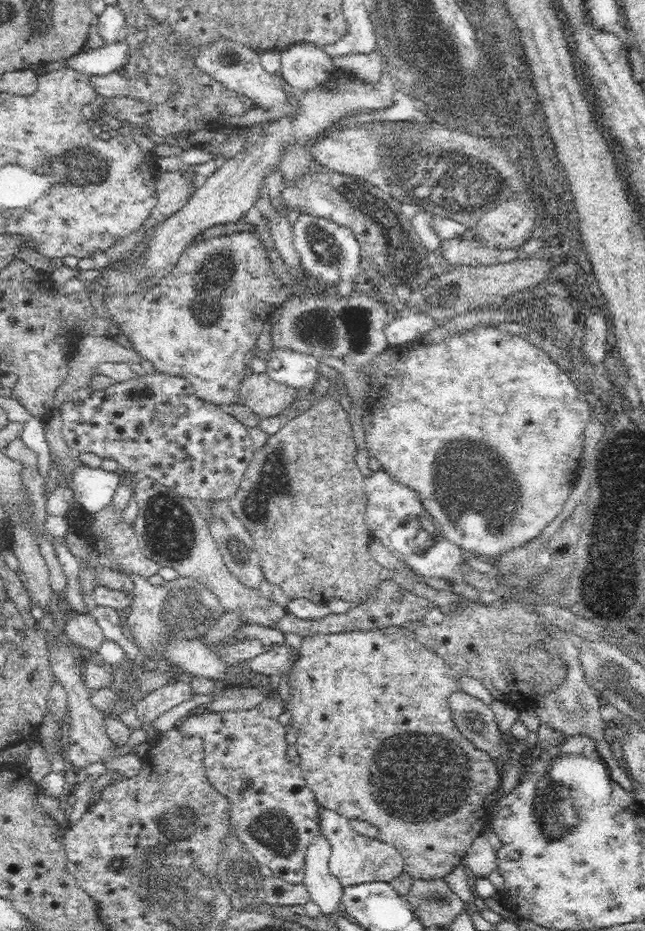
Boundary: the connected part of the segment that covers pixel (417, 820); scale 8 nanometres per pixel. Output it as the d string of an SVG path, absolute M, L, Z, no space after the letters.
M409 625L387 627L367 632L342 632L326 635L316 632L302 640L299 657L288 672L290 696L285 711L290 713L291 725L297 730L295 748L298 752L297 763L301 766L306 784L312 789L319 806L335 810L348 819L358 819L378 827L382 841L393 844L400 852L405 863L405 872L412 879L444 879L456 866L464 864L468 847L483 833L489 822L490 812L485 809L485 800L500 789L501 775L490 754L476 748L457 728L448 705L449 696L460 689L458 678L449 671L446 661L428 647L414 639Z

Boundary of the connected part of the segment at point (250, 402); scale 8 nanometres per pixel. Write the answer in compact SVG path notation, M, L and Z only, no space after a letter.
M267 373L245 376L239 388L241 404L249 406L258 416L280 416L292 404L298 391L274 381Z

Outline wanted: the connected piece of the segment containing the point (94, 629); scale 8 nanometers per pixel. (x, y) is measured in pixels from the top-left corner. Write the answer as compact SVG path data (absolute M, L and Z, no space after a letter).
M72 613L66 617L64 633L72 646L86 647L95 653L104 643L105 635L94 617Z

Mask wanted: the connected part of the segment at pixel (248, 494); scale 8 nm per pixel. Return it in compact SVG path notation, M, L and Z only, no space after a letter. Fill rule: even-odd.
M326 392L324 394L324 402L320 402L320 399L318 399L307 411L304 411L291 420L284 420L279 431L273 435L268 435L268 442L260 450L255 450L254 458L252 458L252 462L248 465L242 477L242 482L240 482L235 496L230 500L234 515L244 523L244 526L254 539L255 549L261 561L264 578L276 585L279 591L284 591L290 599L308 598L312 602L328 603L332 598L337 598L355 605L361 603L371 595L372 590L376 589L383 579L382 572L384 571L382 570L382 566L368 552L367 544L373 536L368 525L365 523L366 495L363 489L365 477L360 473L354 461L356 444L354 443L354 437L352 437L352 425L348 421L348 415L342 404L340 404L340 398ZM328 398L338 400L338 404L328 404L326 402Z

